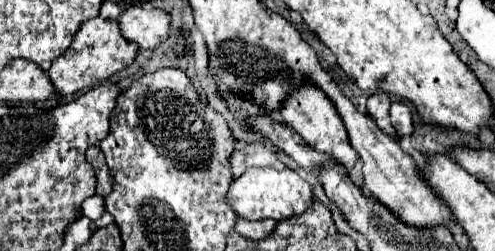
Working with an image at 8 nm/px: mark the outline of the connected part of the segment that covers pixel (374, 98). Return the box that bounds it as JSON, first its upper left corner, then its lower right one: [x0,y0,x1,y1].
[368,93,390,119]

